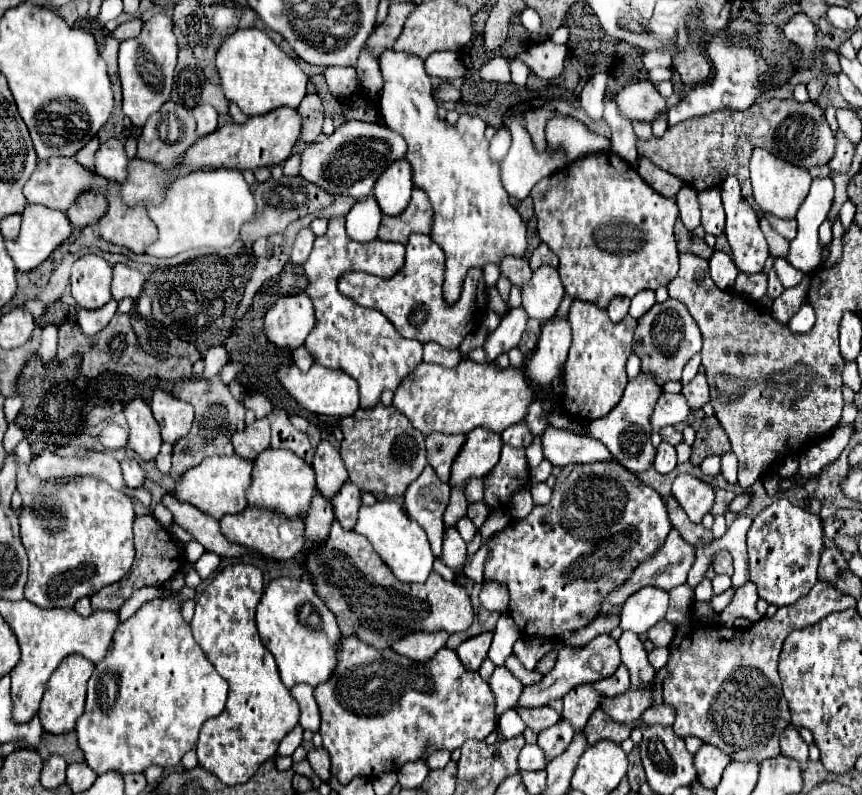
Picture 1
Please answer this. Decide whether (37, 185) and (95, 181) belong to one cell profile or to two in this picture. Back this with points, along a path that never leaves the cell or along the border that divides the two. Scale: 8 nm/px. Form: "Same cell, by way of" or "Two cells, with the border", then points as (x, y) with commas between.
Same cell, by way of (38, 186)

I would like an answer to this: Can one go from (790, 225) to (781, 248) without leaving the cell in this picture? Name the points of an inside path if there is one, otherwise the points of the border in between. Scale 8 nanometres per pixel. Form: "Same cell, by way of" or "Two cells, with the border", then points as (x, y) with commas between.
Two cells, with the border (764, 217), (766, 217), (771, 222), (771, 225), (776, 229), (776, 232), (778, 232), (778, 234), (781, 234), (786, 240), (789, 241)

